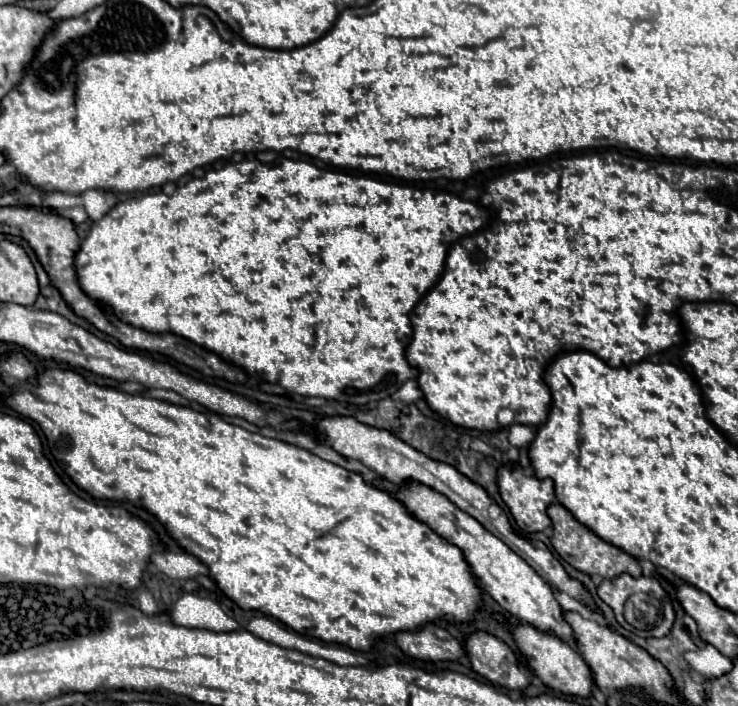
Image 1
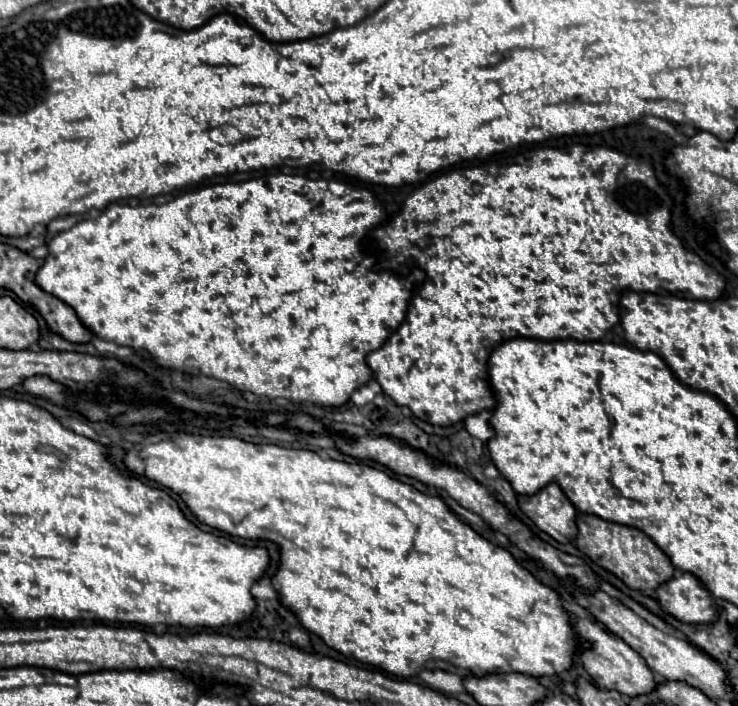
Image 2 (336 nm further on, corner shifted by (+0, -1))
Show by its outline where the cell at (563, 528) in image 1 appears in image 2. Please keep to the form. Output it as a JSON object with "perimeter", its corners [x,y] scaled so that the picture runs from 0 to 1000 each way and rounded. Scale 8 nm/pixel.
{"perimeter":[[[786,727],[783,729],[783,749],[786,749],[783,778],[791,786],[797,786],[808,800],[832,812],[837,820],[843,820],[856,834],[867,834],[867,837],[892,834],[897,826],[908,823],[916,812],[908,792],[889,775],[889,769],[878,758],[873,758],[862,746],[827,741],[827,738],[808,732],[808,729],[789,729]]]}

